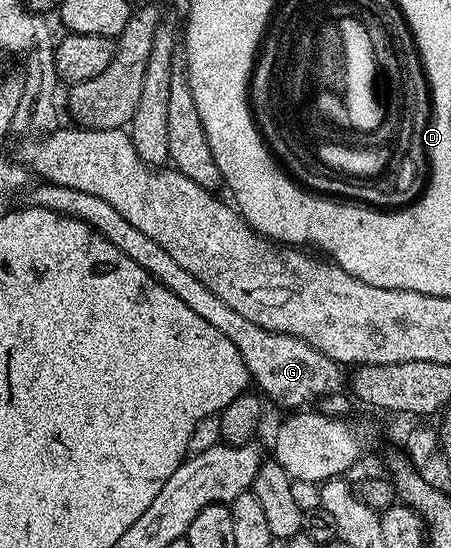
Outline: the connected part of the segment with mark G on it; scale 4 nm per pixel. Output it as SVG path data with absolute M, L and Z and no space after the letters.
M50 183L38 184L32 184L29 189L30 204L34 208L53 211L59 218L77 219L93 227L102 237L109 239L109 243L113 243L117 251L129 255L129 259L133 259L137 267L141 267L155 281L161 282L169 291L173 291L173 295L177 295L177 299L181 299L181 303L185 303L189 311L197 311L197 315L201 315L205 323L213 323L213 327L217 327L217 331L225 335L225 339L233 343L233 347L237 347L250 378L254 384L255 381L259 384L258 392L268 402L276 401L277 404L284 405L287 411L299 411L310 406L307 405L310 401L322 402L324 397L340 392L344 388L344 370L336 361L329 359L329 355L317 351L317 347L309 347L309 343L293 335L274 333L265 327L257 327L257 323L245 319L245 315L237 315L237 311L233 311L229 303L217 299L217 295L213 295L213 291L209 291L209 287L205 287L205 283L201 283L197 275L189 275L185 267L179 266L163 248L157 247L157 243L149 239L149 235L137 231L137 227L133 227L133 223L129 223L129 219L125 219L121 211L105 203L105 199L100 199L97 195L88 195L86 191L76 191L74 187L61 187Z

